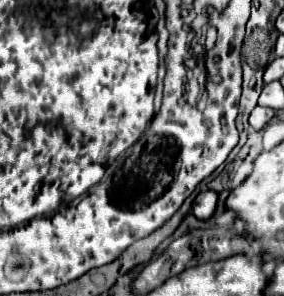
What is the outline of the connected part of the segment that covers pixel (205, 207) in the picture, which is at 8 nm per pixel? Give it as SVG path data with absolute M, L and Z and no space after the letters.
M201 191L193 201L193 215L197 219L209 219L217 207L217 193L215 191Z

